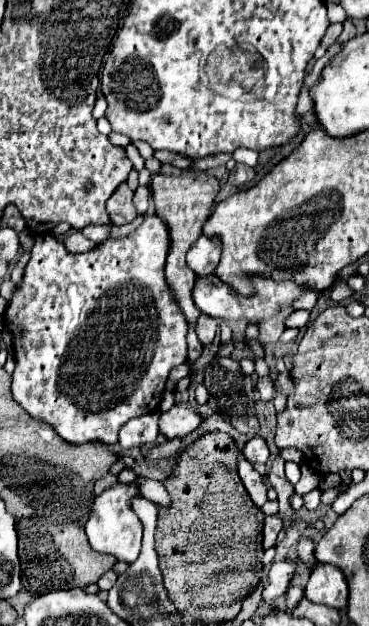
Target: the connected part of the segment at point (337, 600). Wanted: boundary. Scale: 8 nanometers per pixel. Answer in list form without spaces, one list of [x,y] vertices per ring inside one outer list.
[[[318,564],[304,590],[306,598],[316,604],[326,604],[330,608],[346,608],[348,604],[348,584],[344,574],[330,564]]]

